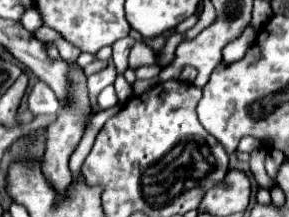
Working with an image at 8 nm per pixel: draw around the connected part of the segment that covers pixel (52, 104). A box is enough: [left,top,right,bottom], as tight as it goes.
[29,81,59,115]

